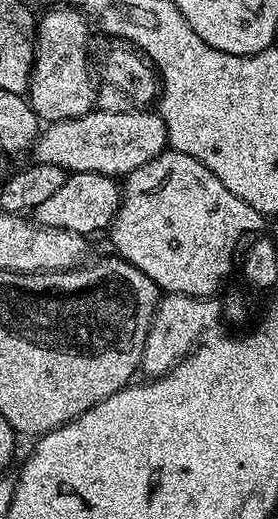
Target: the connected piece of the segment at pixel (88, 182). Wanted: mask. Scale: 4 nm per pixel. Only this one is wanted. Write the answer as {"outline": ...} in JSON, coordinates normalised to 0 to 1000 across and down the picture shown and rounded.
{"outline":[[[259,331],[241,337],[230,358],[201,366],[201,374],[158,382],[158,389],[144,389],[144,397],[119,403],[115,416],[155,439],[212,439],[320,457],[324,447],[353,447],[363,439],[367,445],[392,441],[432,395],[439,366],[414,341],[342,331]]]}

